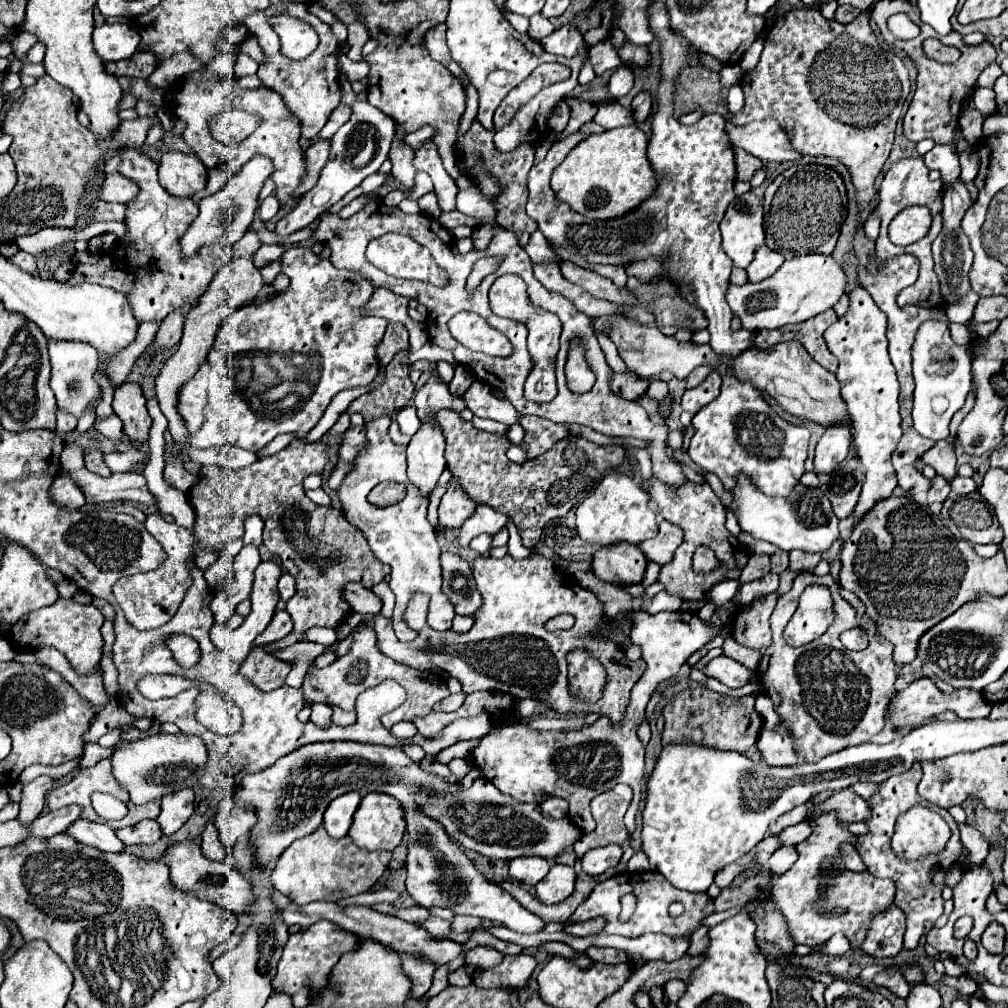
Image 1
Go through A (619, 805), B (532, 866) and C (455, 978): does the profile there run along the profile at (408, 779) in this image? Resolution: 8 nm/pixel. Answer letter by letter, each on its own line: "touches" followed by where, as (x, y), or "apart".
A: touches (574, 842)
B: touches (546, 858)
C: apart

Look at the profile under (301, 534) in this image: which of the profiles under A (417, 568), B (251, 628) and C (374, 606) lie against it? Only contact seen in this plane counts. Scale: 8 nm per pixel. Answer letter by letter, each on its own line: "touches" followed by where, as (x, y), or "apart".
A: touches (366, 542)
B: touches (279, 564)
C: touches (342, 589)

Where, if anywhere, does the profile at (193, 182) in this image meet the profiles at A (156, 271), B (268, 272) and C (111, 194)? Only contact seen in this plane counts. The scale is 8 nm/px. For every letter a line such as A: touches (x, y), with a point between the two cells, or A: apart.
A: touches (166, 190)
B: apart
C: apart

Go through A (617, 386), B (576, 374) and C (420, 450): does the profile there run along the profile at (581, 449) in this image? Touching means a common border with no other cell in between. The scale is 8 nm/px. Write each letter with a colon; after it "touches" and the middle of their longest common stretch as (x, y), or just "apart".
A: apart
B: apart
C: touches (445, 441)

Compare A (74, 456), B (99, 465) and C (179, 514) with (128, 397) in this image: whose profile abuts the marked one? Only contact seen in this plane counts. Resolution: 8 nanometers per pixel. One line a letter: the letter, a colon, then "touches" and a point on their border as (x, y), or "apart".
A: apart
B: apart
C: touches (150, 418)

